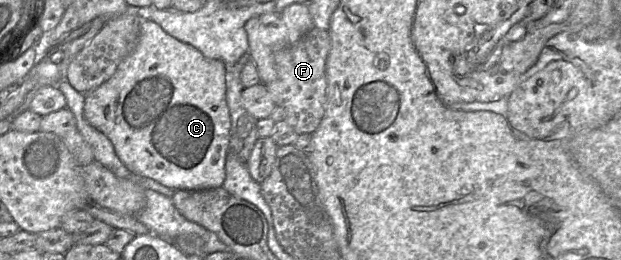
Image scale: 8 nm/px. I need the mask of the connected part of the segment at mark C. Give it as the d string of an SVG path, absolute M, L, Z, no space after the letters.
M140 18L139 38L134 50L121 61L111 78L83 94L85 94L85 119L110 139L115 153L131 172L152 178L174 190L205 190L222 187L225 180L225 160L229 151L231 119L226 102L226 67L221 60L205 57L195 47L166 33L157 23Z

